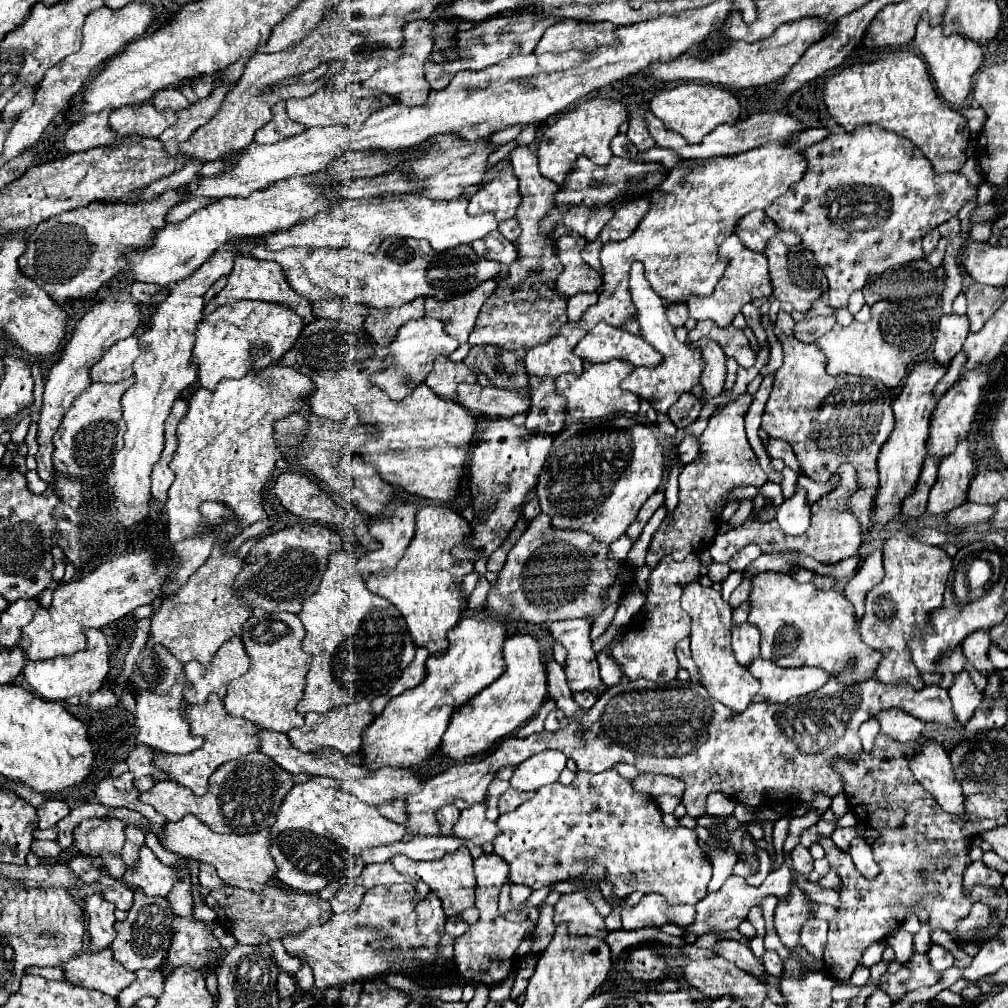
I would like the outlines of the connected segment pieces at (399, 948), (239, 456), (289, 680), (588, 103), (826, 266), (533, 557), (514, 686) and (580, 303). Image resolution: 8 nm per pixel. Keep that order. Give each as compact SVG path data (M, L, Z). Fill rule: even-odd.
M410 883L372 887L366 891L362 905L356 911L332 915L324 925L306 927L300 933L284 935L282 943L288 953L306 959L314 971L314 985L318 989L342 987L346 983L378 975L378 969L372 967L372 961L378 959L380 953L408 953L412 949L426 947L434 957L440 957L440 939L446 933L442 903L430 893L424 901L412 905L414 893L414 885ZM384 941L390 941L394 949L380 949L378 945Z
M270 365L262 373L248 373L238 381L222 379L214 391L198 389L190 397L188 413L178 423L180 445L170 463L176 473L166 501L168 539L172 545L202 531L202 501L220 501L232 509L234 519L226 523L230 539L252 523L268 519L262 509L262 487L282 455L272 439L272 419L306 411L304 397L312 389L314 383L306 375L290 367Z
M256 613L244 623L242 641L252 665L248 673L232 681L228 687L224 707L230 715L244 717L262 729L282 733L304 725L304 715L296 711L296 705L304 695L304 681L310 663L310 653L302 649L304 635L304 625L292 613Z
M592 97L582 101L576 109L562 113L552 125L548 125L542 133L540 145L538 145L538 163L540 173L554 183L562 183L564 175L572 169L572 163L578 155L586 155L598 165L606 165L612 157L610 141L618 133L618 127L628 119L626 105L608 97Z
M862 125L854 131L840 129L824 141L804 149L804 155L808 157L804 177L768 207L768 217L780 229L796 231L802 245L812 251L818 267L828 279L832 307L846 307L848 297L864 287L868 275L924 257L922 237L950 217L956 217L968 201L978 197L978 187L962 173L936 173L912 141L884 131L880 125Z
M540 513L510 549L496 583L490 587L486 611L500 621L530 625L562 619L596 621L608 605L622 601L622 589L634 577L628 563L612 561L608 555L608 543L600 543L582 529L558 529L546 513ZM602 591L606 593L604 597L600 595Z
M530 633L510 635L502 645L502 657L506 661L504 673L488 685L472 703L466 703L452 717L450 727L442 737L442 753L452 759L464 759L490 749L498 739L510 735L526 721L530 721L536 711L540 711L546 697L546 665L540 643Z
M580 293L568 299L568 309L566 309L568 321L580 321L584 311L592 307L596 301L598 301L598 293Z

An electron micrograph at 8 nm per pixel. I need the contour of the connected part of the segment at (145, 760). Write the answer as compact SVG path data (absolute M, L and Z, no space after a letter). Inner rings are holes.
M144 745L134 747L134 751L126 759L126 765L128 765L128 771L136 779L140 779L144 775L150 775L150 777L158 779L158 775L160 775L152 769L152 751L150 751L150 747L144 747Z

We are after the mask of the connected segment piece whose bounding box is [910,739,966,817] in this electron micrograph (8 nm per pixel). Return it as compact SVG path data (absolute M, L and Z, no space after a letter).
M930 739L930 743L924 743L920 753L912 759L910 769L944 811L960 817L966 815L962 783L954 775L948 751L938 741Z

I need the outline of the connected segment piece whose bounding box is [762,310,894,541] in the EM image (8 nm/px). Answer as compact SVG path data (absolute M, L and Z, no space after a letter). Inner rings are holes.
M782 310L778 312L774 333L784 349L784 365L776 371L774 387L762 413L762 429L770 437L786 439L796 451L804 475L818 483L830 481L842 463L854 463L864 491L856 495L856 505L848 504L848 507L856 515L865 541L868 537L869 522L865 522L869 517L868 507L871 508L872 495L878 487L876 459L894 427L890 393L880 381L828 375L824 353L814 343L798 341L793 335L794 325L790 314Z

